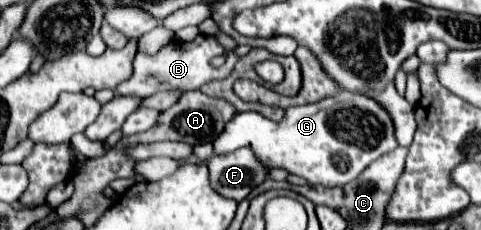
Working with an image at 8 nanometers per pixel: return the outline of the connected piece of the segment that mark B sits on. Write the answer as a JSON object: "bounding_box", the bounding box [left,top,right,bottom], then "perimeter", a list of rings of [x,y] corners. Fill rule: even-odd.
{"bounding_box":[116,34,240,98],"perimeter":[[[198,34],[192,42],[170,42],[162,50],[158,50],[156,54],[138,52],[136,58],[134,58],[134,72],[132,72],[132,76],[128,80],[120,82],[116,92],[122,94],[122,96],[146,98],[146,96],[152,96],[158,90],[162,90],[162,92],[200,90],[200,86],[204,86],[204,84],[208,84],[212,80],[228,78],[228,74],[232,74],[232,70],[234,70],[238,60],[240,60],[240,56],[236,56],[234,50],[230,52],[224,46],[220,46],[216,36]],[[216,56],[224,56],[226,58],[226,62],[220,68],[214,68],[210,64],[210,60],[216,58]]]}

